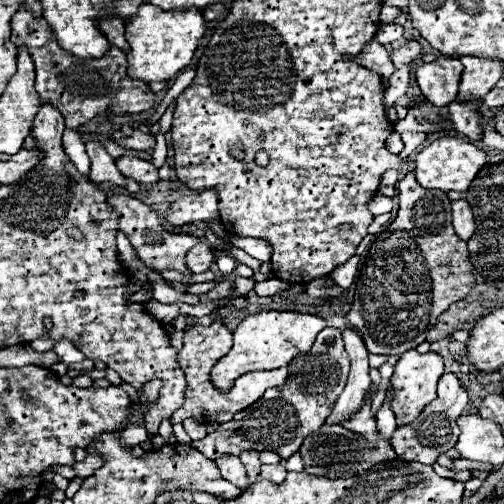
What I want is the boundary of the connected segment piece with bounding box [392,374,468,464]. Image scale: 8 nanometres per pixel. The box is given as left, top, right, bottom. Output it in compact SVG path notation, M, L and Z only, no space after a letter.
M444 374L438 382L438 396L436 400L432 400L422 412L420 416L406 426L400 426L394 432L392 438L392 448L398 454L400 460L404 462L424 462L424 464L434 464L436 458L444 452L448 452L450 448L456 446L458 440L458 426L456 426L456 418L464 412L468 404L468 394L462 388L460 380L456 378L456 374Z

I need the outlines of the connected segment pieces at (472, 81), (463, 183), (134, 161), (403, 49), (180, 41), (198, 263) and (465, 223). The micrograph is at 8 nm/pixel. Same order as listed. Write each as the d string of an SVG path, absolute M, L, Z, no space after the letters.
M462 56L464 64L458 102L484 102L484 96L496 86L502 76L502 64L490 58Z
M444 136L438 138L434 142L430 142L428 146L424 146L416 158L416 180L424 186L424 188L436 188L436 190L458 190L458 192L466 192L468 186L472 184L472 180L476 178L476 174L484 168L486 164L486 152L480 150L478 146L466 142L464 138L454 138L454 136Z
M120 156L116 158L116 166L126 178L136 180L138 184L158 182L158 170L152 166L152 162L140 160L136 156Z
M410 40L410 44L404 44L404 46L398 46L390 52L390 60L396 68L402 68L410 62L414 62L420 54L420 44L416 40Z
M150 2L140 4L136 16L126 20L126 40L130 50L128 58L128 76L134 80L154 82L154 80L170 80L178 72L182 72L190 62L198 48L200 38L204 36L204 16L196 8L188 10L170 10L164 12Z
M198 242L188 254L186 254L186 266L192 274L198 274L198 272L206 272L214 262L214 254L212 254L212 248L204 242Z
M466 200L452 202L452 218L454 218L454 230L456 230L456 234L462 240L468 240L474 234L474 230L476 230L470 204Z

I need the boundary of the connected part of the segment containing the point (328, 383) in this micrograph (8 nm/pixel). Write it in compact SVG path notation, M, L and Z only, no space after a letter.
M324 328L324 348L328 350L326 354L308 352L296 356L290 362L290 376L284 386L268 388L258 402L238 412L230 422L220 424L216 432L198 442L192 442L192 446L212 460L224 454L238 456L244 450L274 450L284 460L290 458L294 452L298 452L304 438L326 422L336 404L336 398L346 386L350 358L346 354L340 330Z

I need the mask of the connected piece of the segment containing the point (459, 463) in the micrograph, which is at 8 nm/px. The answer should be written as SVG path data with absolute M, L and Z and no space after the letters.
M466 459L454 460L453 462L453 472L458 472L462 470L481 470L490 473L493 471L493 467L490 464L482 463L482 462L475 462Z

